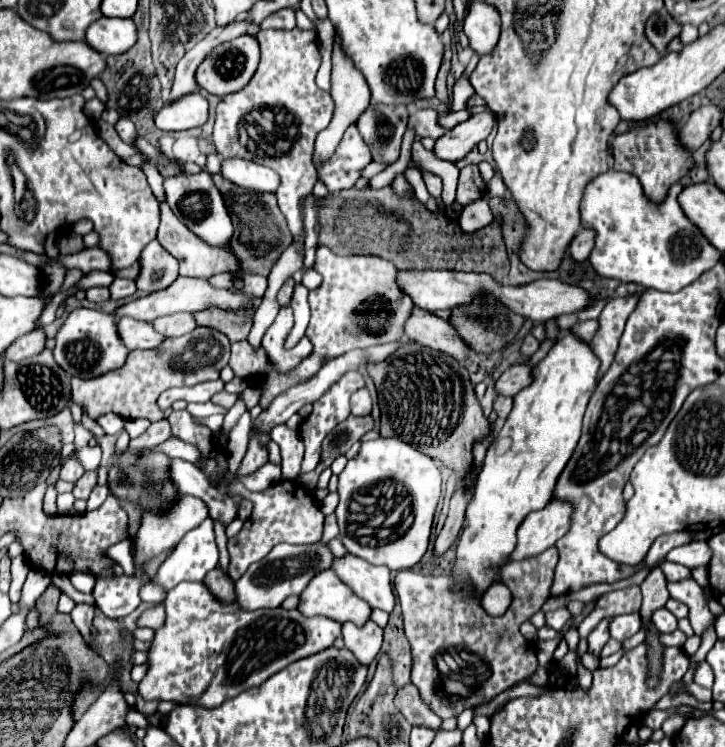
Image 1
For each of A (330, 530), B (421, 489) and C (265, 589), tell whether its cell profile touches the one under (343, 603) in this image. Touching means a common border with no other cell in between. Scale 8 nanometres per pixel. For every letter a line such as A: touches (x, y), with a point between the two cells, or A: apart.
A: apart
B: apart
C: touches (311, 578)

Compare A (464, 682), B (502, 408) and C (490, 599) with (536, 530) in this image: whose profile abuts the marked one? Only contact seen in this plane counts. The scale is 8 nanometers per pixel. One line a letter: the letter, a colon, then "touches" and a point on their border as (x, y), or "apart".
A: touches (531, 557)
B: apart
C: apart

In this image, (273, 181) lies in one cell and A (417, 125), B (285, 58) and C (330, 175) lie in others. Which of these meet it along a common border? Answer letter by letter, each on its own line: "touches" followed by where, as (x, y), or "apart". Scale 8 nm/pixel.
A: apart
B: touches (258, 164)
C: apart

